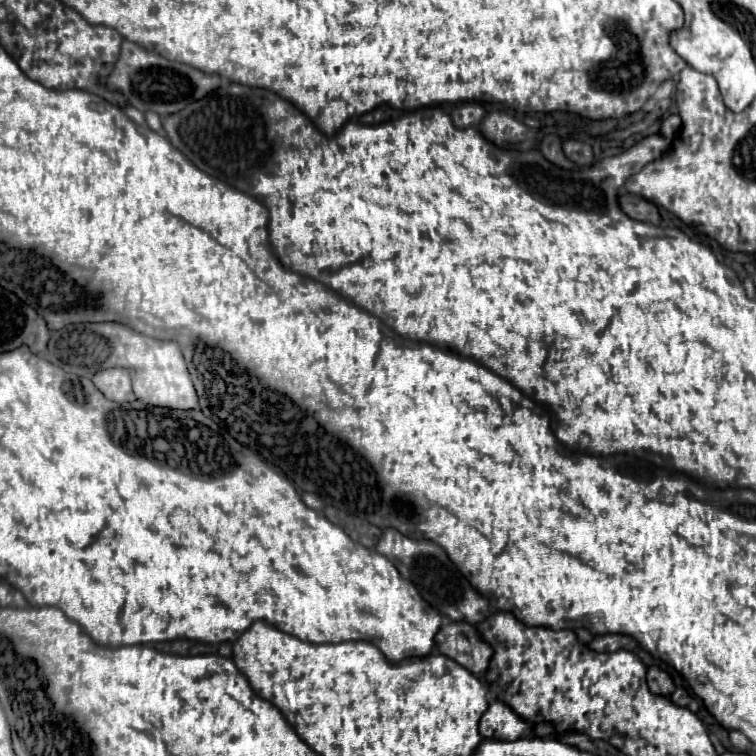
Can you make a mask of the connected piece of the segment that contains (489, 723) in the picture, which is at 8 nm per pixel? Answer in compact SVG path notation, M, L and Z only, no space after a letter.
M494 700L480 718L480 736L496 740L518 740L532 734L532 726L526 724L508 704Z

